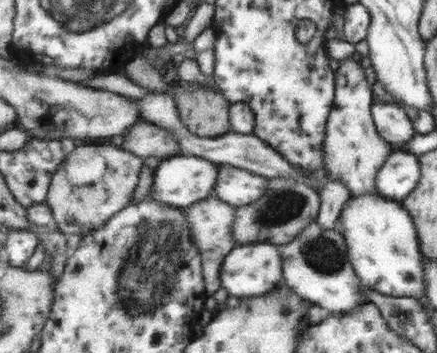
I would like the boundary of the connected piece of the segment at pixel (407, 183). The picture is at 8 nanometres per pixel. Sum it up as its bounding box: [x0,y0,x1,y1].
[377,151,421,202]

